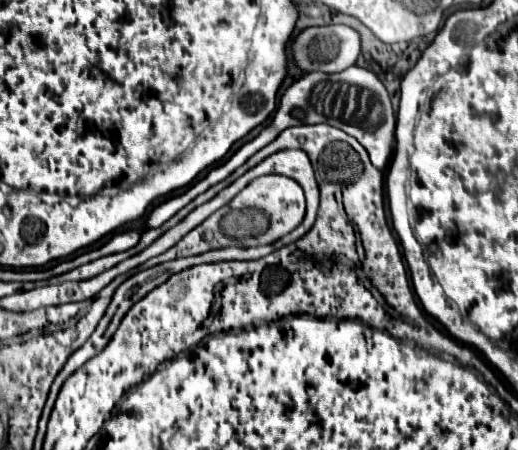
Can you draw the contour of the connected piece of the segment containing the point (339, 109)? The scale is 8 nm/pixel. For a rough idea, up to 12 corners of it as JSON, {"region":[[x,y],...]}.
{"region":[[371,70],[311,72],[283,92],[273,120],[225,164],[149,214],[159,228],[285,128],[341,128],[387,168],[395,114]]}

